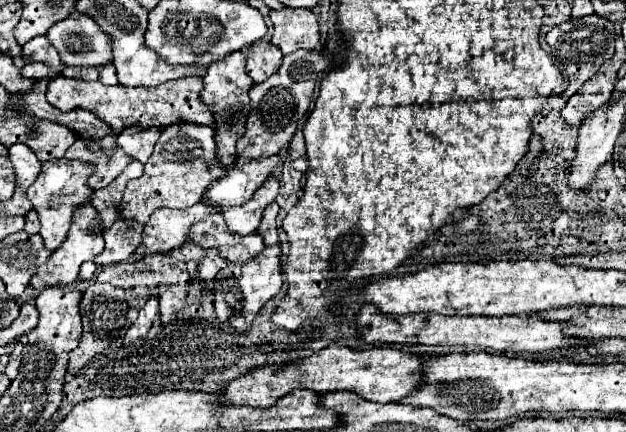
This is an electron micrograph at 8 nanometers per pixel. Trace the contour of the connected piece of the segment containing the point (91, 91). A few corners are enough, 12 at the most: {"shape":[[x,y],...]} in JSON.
{"shape":[[58,76],[46,100],[110,126],[88,148],[112,156],[128,126],[212,124],[200,76],[154,88]]}

